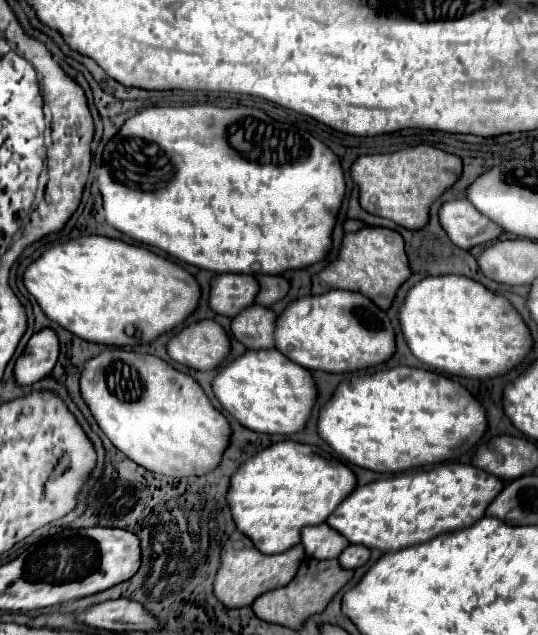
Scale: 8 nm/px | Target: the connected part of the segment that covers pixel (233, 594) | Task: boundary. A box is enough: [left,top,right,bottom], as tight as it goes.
[215,531,305,609]

